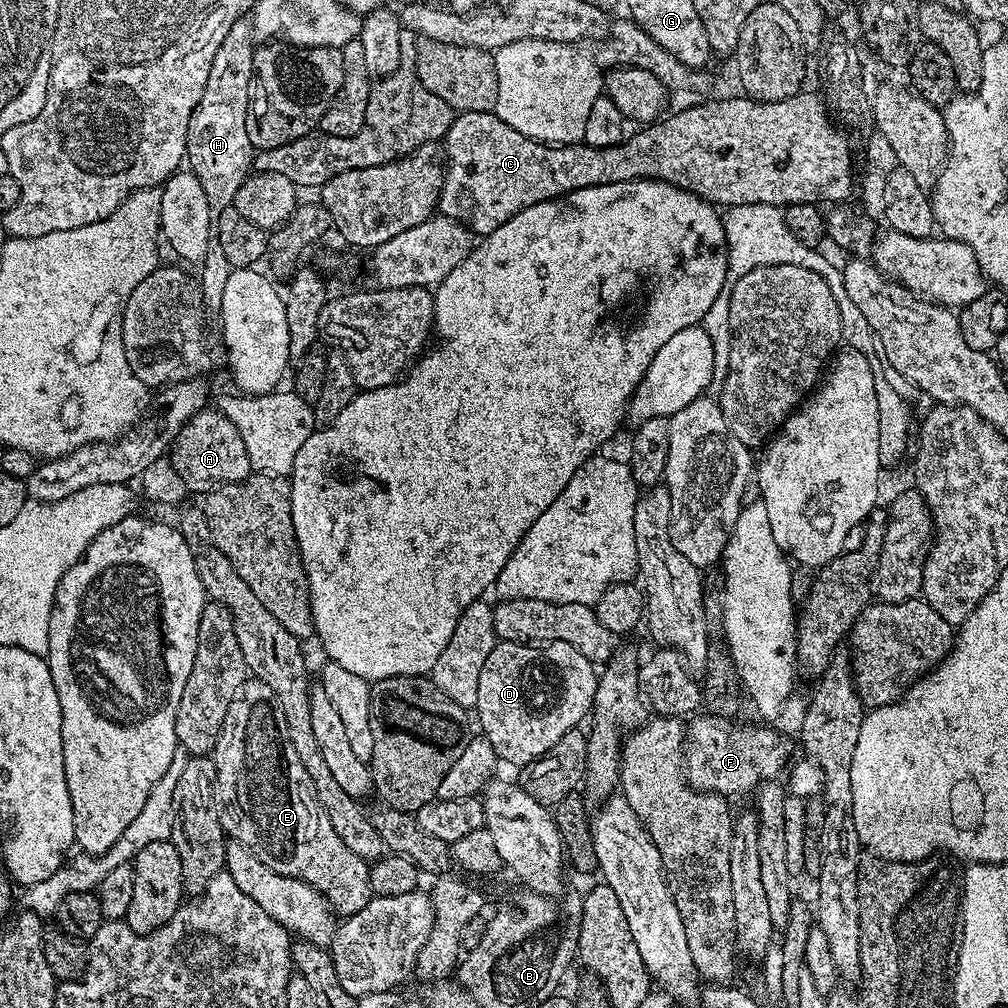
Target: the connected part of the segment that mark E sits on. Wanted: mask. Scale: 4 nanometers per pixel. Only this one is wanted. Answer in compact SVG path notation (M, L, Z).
M255 678L244 681L238 690L236 700L230 702L226 722L218 734L214 749L216 761L216 803L220 809L220 821L225 837L245 844L270 870L298 878L314 890L318 890L330 902L333 912L341 917L352 916L366 906L374 893L370 884L369 861L358 858L358 854L338 838L326 810L316 799L316 787L312 785L294 742L288 737L286 718L282 706L274 698L274 690L266 682Z

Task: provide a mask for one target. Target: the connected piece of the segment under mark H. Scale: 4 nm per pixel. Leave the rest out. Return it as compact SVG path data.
M251 19L236 20L234 26L230 26L230 34L222 38L218 54L214 54L210 78L206 78L206 90L202 90L202 98L190 118L186 164L198 182L202 182L206 202L210 202L210 210L214 214L232 207L238 186L242 186L254 164L254 149L250 134L246 134L250 89L254 83L253 51Z

